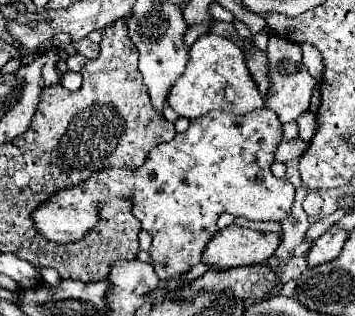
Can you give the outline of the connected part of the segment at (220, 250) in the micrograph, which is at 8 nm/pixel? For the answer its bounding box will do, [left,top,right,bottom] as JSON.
[205,226,281,268]

